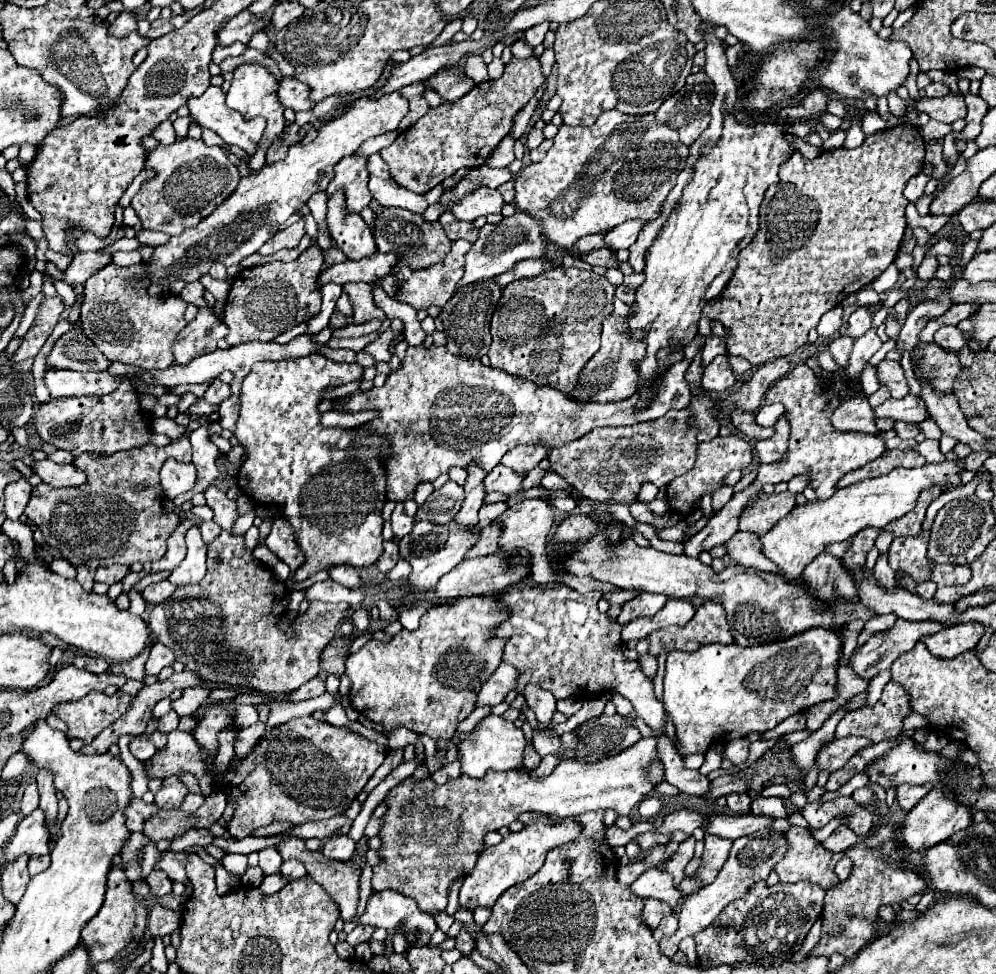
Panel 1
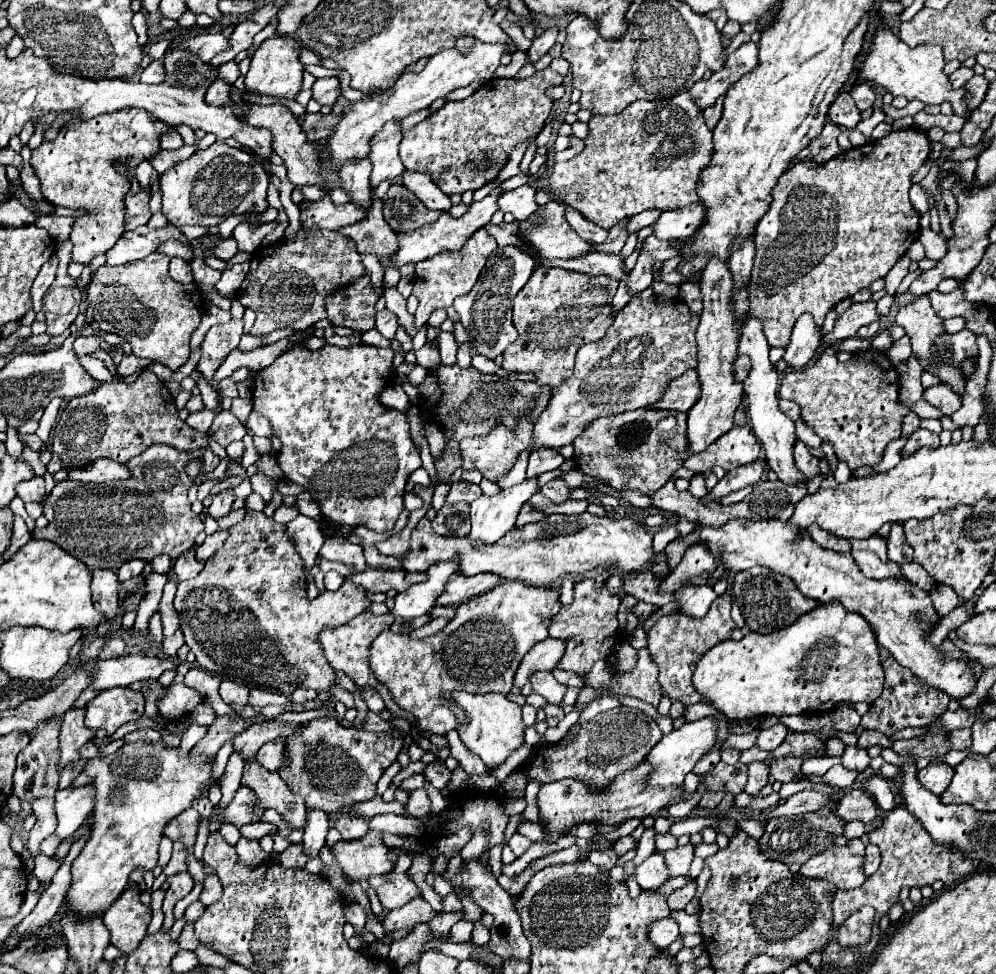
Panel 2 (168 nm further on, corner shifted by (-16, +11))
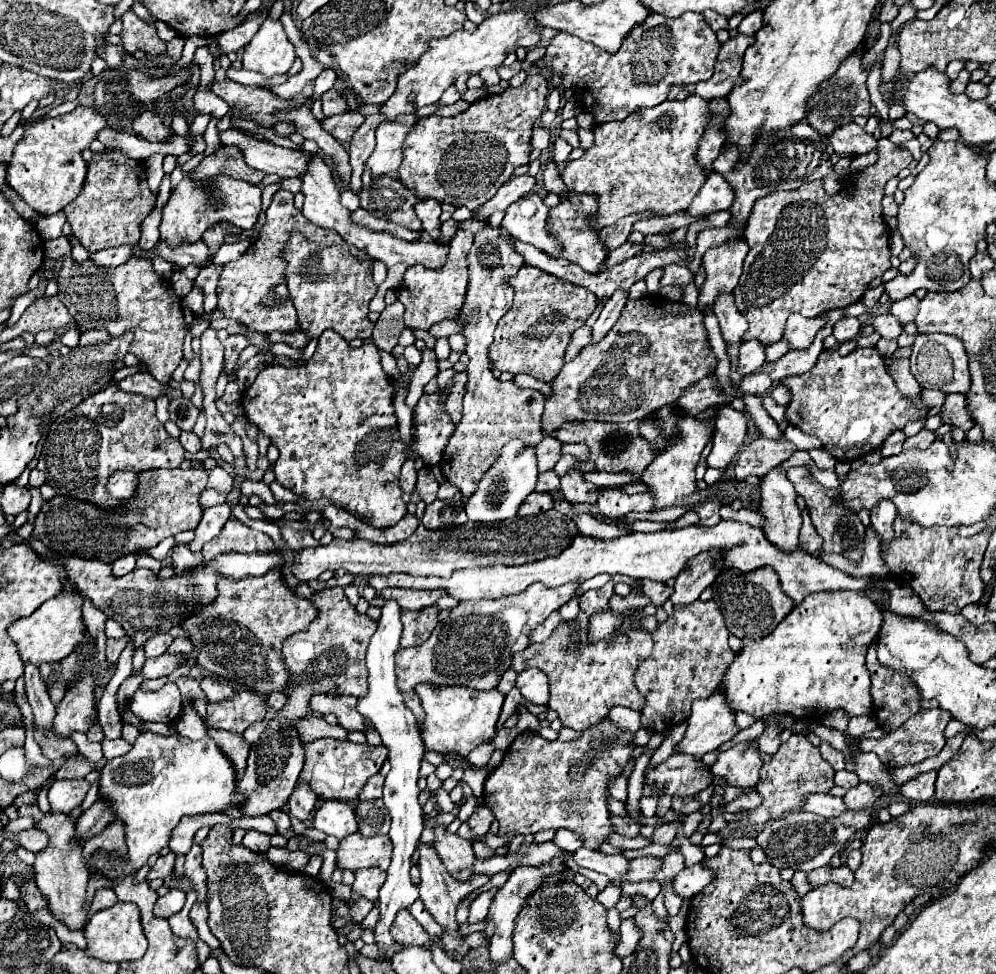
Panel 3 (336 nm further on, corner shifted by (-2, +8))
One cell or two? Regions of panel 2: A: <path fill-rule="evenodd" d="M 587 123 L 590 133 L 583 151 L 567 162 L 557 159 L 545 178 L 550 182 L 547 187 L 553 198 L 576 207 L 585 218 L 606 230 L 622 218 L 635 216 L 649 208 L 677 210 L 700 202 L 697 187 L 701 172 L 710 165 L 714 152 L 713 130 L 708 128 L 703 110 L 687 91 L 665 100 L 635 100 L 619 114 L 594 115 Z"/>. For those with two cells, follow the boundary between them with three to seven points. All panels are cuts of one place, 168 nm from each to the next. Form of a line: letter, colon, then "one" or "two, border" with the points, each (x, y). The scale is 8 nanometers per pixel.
A: one

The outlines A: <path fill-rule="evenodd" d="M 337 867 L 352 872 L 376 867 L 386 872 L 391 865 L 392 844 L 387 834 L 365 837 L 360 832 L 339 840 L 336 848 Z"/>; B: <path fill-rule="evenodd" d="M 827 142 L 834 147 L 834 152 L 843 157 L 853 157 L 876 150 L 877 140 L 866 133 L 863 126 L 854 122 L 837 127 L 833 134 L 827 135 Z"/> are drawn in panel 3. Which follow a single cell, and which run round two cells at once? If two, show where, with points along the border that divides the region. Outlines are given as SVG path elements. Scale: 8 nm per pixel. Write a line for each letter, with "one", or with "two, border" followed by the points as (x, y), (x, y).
A: one
B: one

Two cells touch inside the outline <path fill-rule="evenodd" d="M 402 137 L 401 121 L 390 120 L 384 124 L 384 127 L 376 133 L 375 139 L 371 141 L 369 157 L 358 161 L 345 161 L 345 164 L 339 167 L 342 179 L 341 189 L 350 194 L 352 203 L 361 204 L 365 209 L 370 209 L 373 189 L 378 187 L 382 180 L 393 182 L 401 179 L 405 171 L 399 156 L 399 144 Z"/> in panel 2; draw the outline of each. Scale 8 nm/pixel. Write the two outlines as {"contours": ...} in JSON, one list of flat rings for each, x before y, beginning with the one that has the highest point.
{"contours":[[[390,120,371,141,369,155,373,167,370,175,371,187,378,187,382,180,392,182,400,180,404,175,405,168,399,156,399,144,402,137,401,121]],[[369,157,358,161,345,161,339,167,342,187,350,194,352,203,361,204,365,209,370,209,373,187,370,184,372,164]]]}

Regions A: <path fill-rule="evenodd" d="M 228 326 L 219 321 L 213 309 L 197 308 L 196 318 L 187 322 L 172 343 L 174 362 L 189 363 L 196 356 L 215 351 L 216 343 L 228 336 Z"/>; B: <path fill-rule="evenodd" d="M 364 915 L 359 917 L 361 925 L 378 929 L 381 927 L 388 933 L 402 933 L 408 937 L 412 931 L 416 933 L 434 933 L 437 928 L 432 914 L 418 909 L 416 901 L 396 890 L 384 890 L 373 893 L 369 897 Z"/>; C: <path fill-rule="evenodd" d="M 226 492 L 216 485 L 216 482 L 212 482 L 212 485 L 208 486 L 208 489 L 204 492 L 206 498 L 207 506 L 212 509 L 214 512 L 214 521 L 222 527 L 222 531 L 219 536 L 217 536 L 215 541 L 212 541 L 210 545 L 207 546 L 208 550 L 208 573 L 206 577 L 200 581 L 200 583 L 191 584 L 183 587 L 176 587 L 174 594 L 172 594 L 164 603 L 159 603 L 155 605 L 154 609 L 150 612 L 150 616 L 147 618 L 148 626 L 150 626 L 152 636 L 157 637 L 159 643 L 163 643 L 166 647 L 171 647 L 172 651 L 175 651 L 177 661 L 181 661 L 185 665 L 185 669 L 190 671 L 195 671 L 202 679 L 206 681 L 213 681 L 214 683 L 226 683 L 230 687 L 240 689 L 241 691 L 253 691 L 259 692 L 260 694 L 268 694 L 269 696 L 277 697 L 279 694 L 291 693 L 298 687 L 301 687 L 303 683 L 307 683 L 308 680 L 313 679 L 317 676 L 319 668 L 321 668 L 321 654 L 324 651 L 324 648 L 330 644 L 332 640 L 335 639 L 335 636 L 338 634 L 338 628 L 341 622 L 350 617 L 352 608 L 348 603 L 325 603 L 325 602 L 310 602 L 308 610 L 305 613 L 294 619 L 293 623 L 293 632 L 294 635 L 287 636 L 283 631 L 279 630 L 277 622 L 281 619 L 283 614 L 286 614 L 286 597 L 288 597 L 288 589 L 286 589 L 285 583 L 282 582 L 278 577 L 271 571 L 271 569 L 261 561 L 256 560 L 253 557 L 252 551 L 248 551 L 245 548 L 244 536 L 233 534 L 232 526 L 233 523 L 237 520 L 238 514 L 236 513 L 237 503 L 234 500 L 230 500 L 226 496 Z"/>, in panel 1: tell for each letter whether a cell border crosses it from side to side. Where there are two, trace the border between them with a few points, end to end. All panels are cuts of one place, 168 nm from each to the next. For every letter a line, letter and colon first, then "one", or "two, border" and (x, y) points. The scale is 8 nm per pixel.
A: one
B: one
C: one

